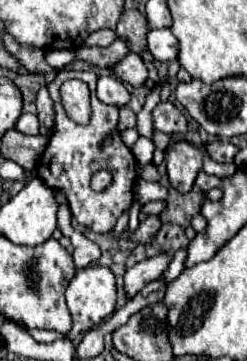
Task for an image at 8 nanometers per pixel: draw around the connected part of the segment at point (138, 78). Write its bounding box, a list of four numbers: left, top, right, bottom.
[110,52,148,86]

